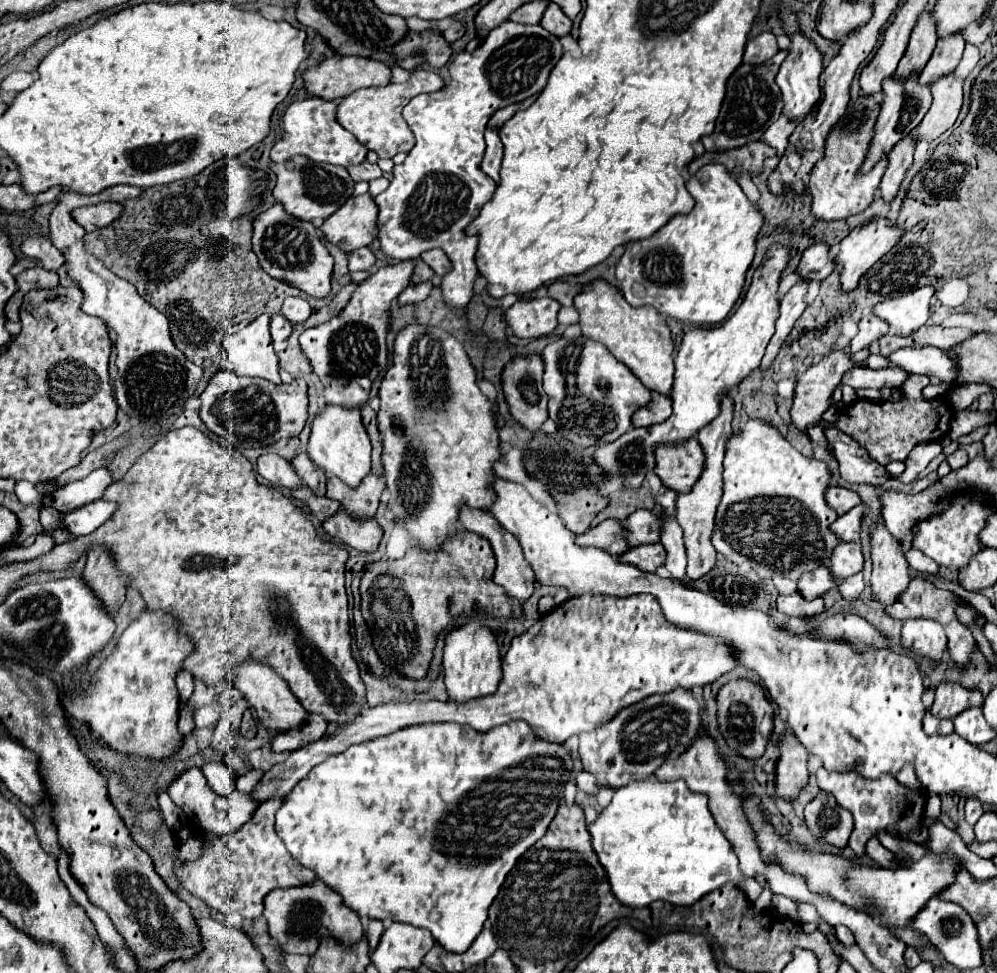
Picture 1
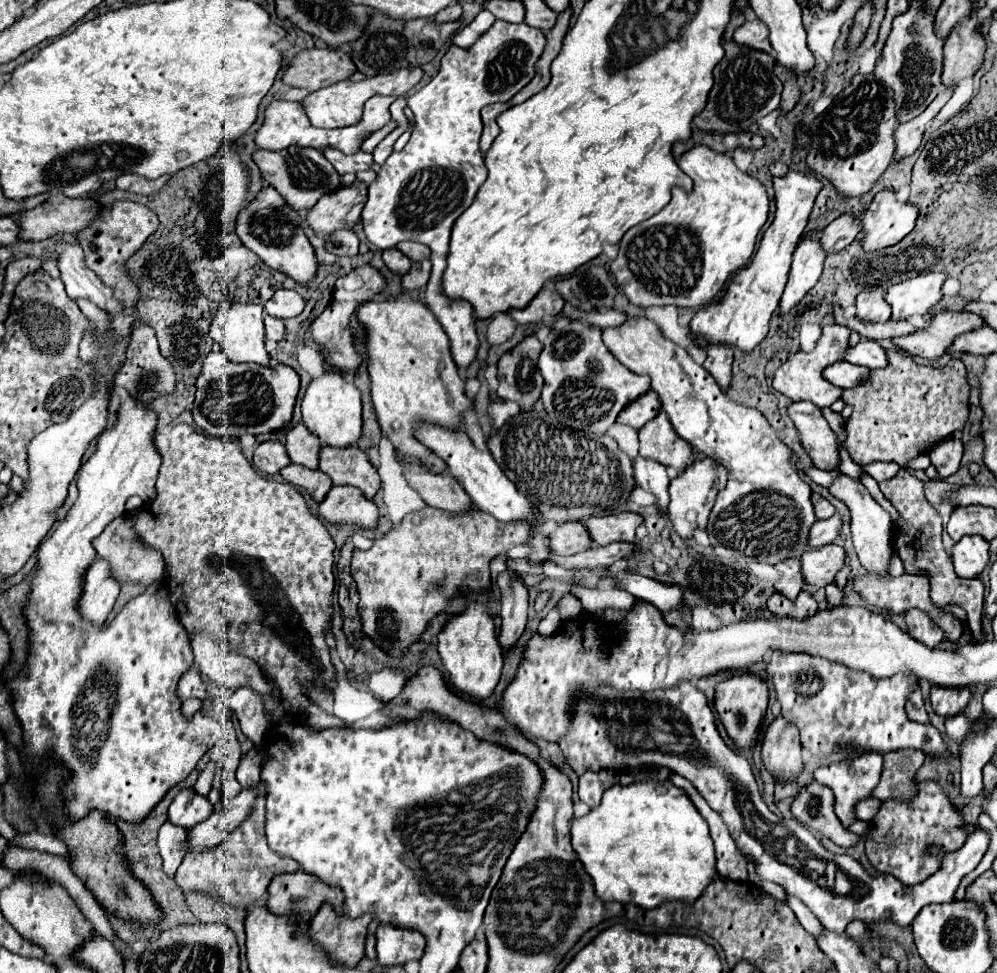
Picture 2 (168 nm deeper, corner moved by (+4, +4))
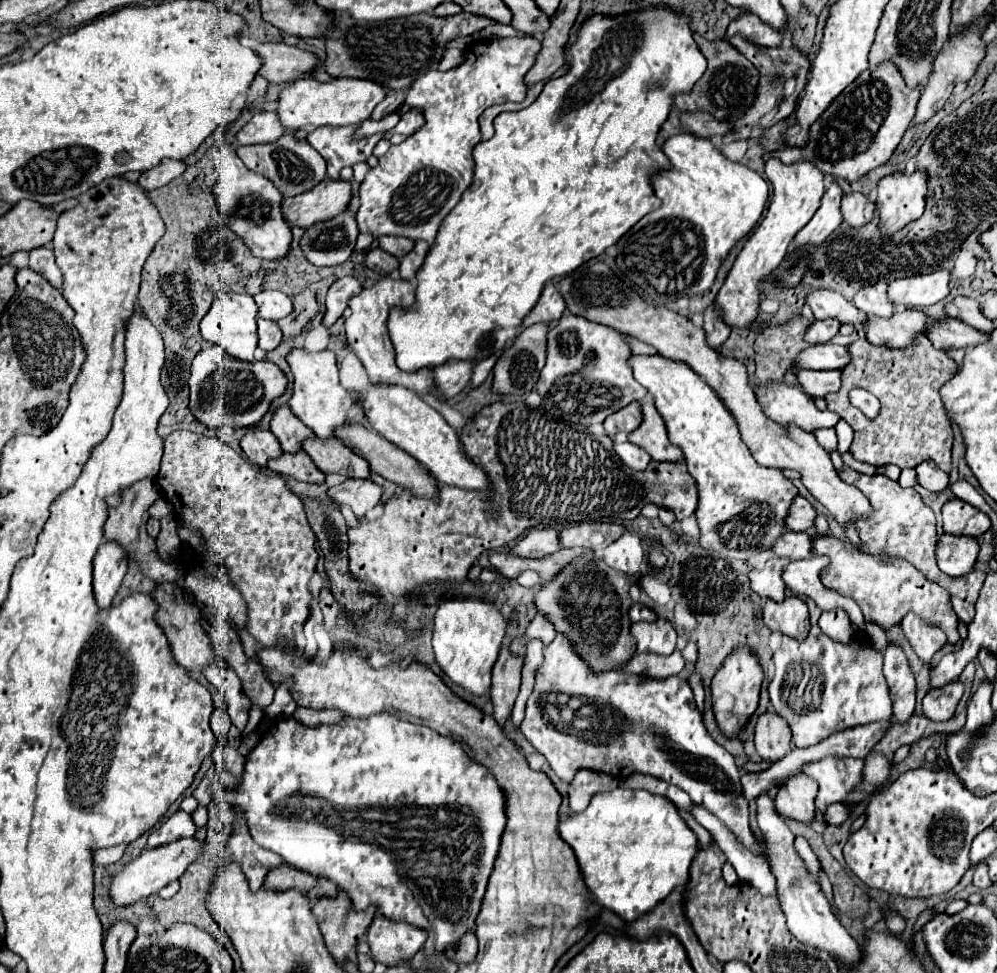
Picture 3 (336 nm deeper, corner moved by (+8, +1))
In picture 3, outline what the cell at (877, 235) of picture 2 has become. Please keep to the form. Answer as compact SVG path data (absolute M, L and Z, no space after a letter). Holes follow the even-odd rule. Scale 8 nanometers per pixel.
M897 171L879 181L877 213L881 217L881 231L893 235L907 223L919 219L925 209L927 173L925 171Z

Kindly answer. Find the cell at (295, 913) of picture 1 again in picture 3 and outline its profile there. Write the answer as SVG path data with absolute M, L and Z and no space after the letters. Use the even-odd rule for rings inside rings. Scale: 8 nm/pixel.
M281 863L279 867L275 867L267 873L265 887L267 889L277 889L277 891L293 889L295 887L295 875L297 875L297 869L291 869L291 865Z

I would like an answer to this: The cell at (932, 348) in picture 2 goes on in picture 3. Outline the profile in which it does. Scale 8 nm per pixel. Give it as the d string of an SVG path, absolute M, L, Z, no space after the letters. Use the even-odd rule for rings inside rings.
M917 309L897 311L889 319L867 317L863 323L865 337L873 345L887 345L887 347L909 347L917 333L923 333L929 317Z

